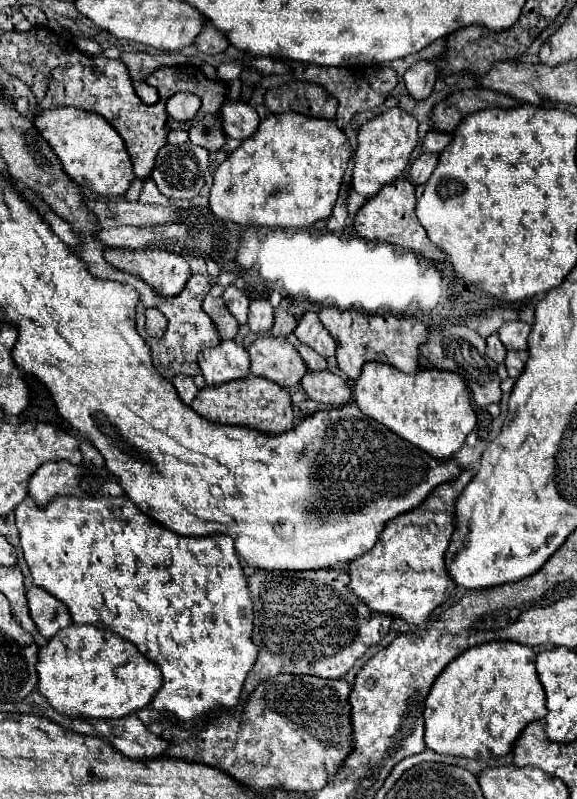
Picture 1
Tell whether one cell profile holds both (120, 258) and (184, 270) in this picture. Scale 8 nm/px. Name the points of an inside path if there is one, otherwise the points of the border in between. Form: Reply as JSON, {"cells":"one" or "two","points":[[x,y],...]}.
{"cells":"one","points":[[135,266],[161,263],[178,262]]}

